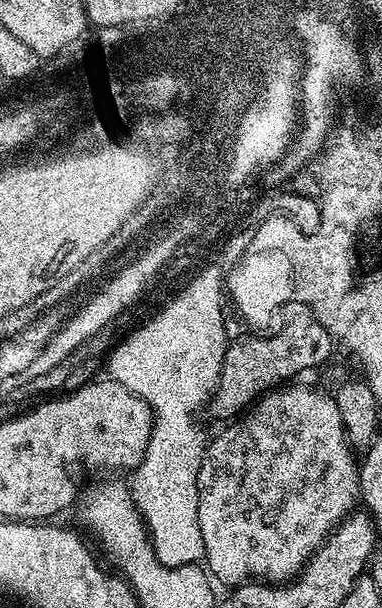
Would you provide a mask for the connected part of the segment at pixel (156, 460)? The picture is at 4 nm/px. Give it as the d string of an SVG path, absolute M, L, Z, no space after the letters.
M204 272L160 319L133 336L128 344L118 343L107 357L108 375L153 408L153 433L145 457L132 469L131 491L153 543L155 558L172 568L196 564L205 554L203 534L199 534L197 483L207 435L197 415L213 399L227 343L217 330L201 326L201 316L209 312L209 278L213 278L209 274Z

